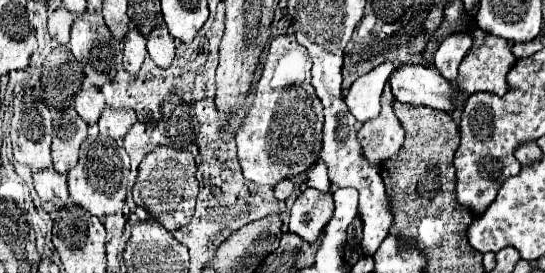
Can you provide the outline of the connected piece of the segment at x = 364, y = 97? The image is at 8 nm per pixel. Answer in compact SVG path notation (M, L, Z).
M390 62L377 66L372 72L358 78L350 86L348 92L344 92L346 104L358 122L366 122L366 120L378 116L380 96L382 96L384 84L388 82L392 70L394 70L394 64L390 64Z

